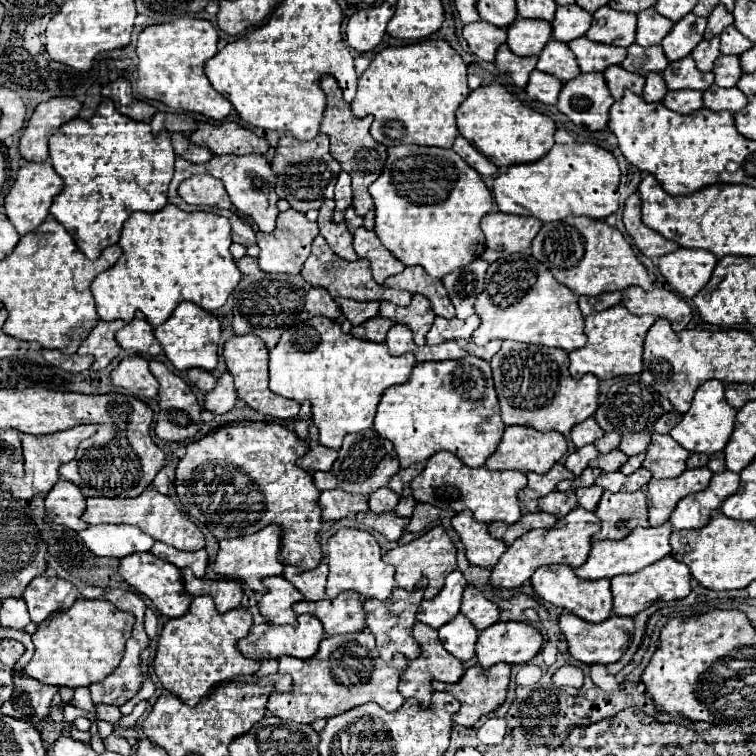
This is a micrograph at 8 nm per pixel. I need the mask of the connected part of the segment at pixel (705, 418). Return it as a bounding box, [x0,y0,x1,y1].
[670,380,736,454]

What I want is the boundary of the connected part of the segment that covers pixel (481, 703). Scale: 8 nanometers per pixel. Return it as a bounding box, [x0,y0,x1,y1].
[432,664,510,726]

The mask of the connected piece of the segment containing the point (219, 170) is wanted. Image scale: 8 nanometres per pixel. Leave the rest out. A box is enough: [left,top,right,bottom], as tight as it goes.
[168,154,278,232]

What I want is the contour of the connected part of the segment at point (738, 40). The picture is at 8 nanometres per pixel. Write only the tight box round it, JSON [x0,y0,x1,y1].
[720,26,752,56]

